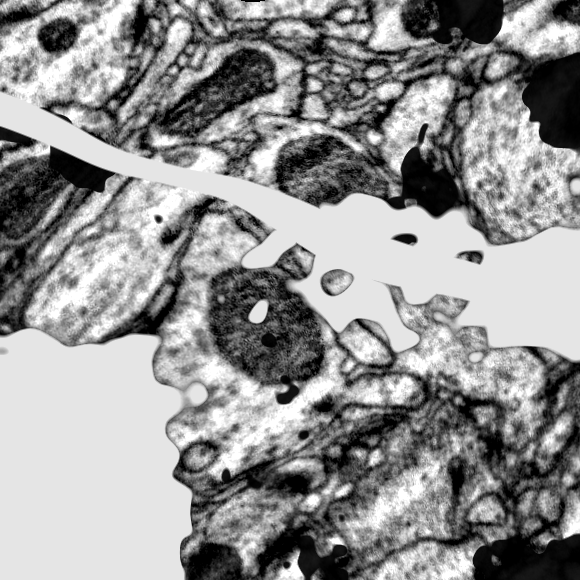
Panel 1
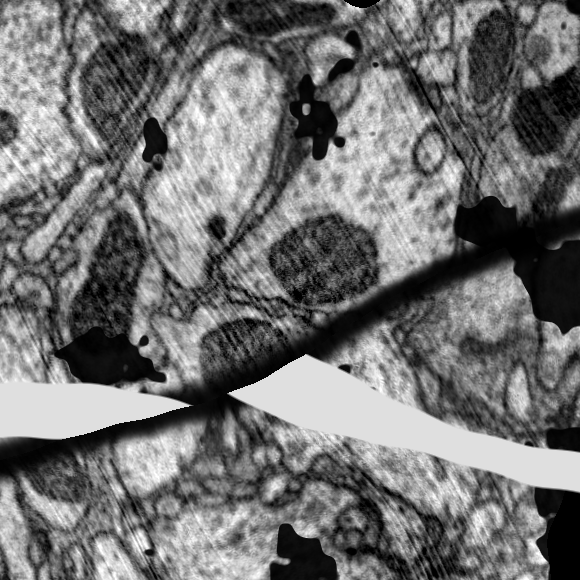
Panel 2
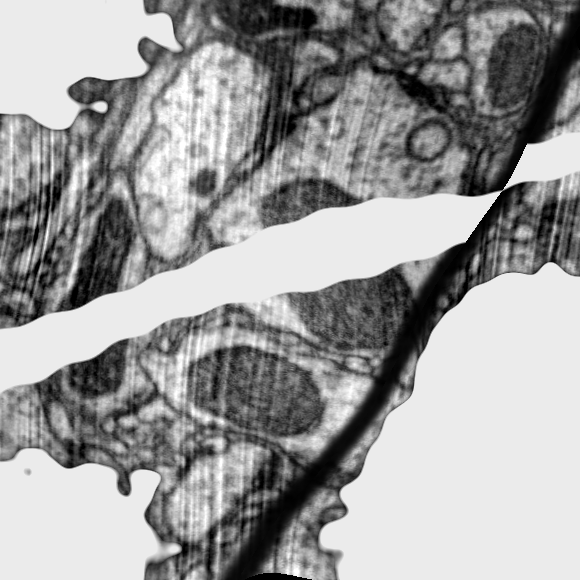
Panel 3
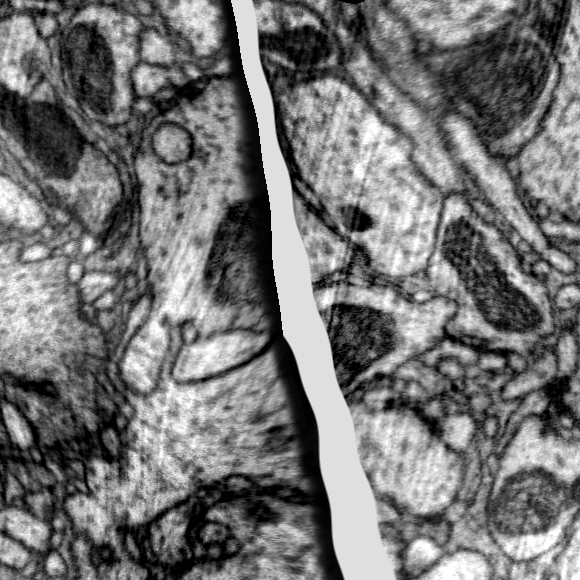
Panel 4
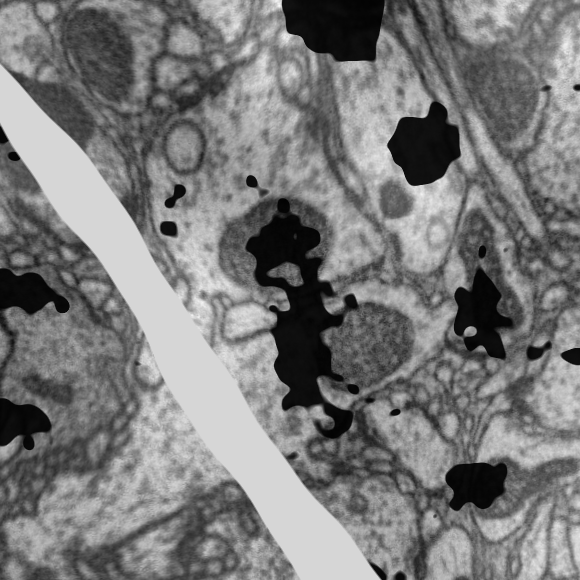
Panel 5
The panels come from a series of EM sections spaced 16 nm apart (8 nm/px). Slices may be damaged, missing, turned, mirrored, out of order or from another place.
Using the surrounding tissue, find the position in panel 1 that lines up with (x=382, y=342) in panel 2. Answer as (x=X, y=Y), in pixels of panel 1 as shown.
(x=448, y=375)

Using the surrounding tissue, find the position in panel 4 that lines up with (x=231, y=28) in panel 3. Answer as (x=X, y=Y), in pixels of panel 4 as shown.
(x=318, y=65)

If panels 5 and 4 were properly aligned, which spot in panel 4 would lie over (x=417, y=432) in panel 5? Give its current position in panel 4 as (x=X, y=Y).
(x=405, y=441)

